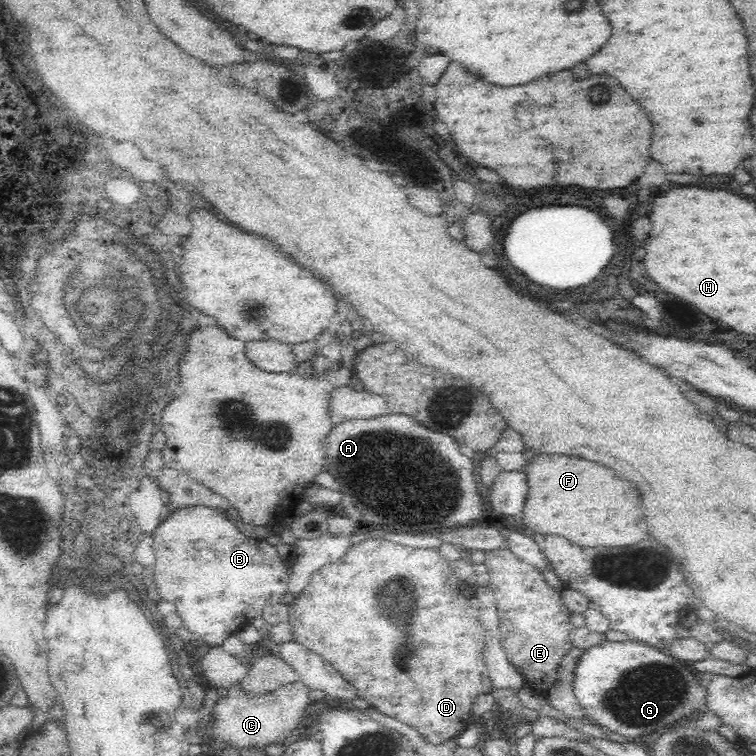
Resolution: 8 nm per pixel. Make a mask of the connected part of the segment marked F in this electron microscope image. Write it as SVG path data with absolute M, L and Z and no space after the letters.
M542 454L535 456L523 473L528 483L528 498L516 520L530 533L564 536L582 548L594 546L632 546L646 538L640 494L634 484L622 480L614 470L580 458Z

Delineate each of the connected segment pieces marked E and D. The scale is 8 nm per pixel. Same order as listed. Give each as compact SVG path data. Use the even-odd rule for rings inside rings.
M508 548L485 551L483 562L490 575L487 586L492 589L493 597L498 602L512 602L512 604L498 604L500 614L500 634L502 648L505 650L508 662L526 680L525 686L538 697L545 699L558 685L559 664L574 648L571 634L576 630L570 621L570 610L560 599L560 590L550 587L542 572L534 566L519 560Z
M363 538L359 543L353 544L342 558L322 566L311 576L298 599L290 606L288 618L288 624L292 625L293 641L296 644L300 644L322 657L344 677L344 680L355 686L358 696L370 703L377 712L415 728L426 742L432 744L444 743L461 734L473 724L472 703L477 696L488 693L492 687L487 666L484 664L484 636L482 636L482 626L478 622L479 605L476 602L475 589L460 581L454 570L450 568L449 563L441 556L436 547L419 549L380 538ZM404 648L408 648L418 658L384 658L384 656L394 656L394 654L402 652Z

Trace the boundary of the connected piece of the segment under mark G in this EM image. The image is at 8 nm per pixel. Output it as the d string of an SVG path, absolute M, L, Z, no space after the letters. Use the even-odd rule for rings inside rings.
M630 639L623 642L606 641L602 644L593 646L591 649L585 649L582 653L575 668L573 691L580 706L582 706L584 711L586 711L586 717L588 717L588 720L598 726L598 728L601 728L604 732L610 730L610 732L615 732L630 738L655 732L662 733L664 730L668 730L673 728L673 726L680 724L679 722L682 721L682 718L690 718L690 720L687 720L686 722L696 722L695 720L691 721L691 718L699 718L700 720L700 716L704 716L704 712L710 710L707 707L707 690L700 684L699 679L696 680L696 678L694 678L694 674L697 673L693 669L690 670L688 666L690 666L690 664L684 663L677 658L670 657L665 653L665 651L654 648L653 646L642 644L641 642L631 641Z

